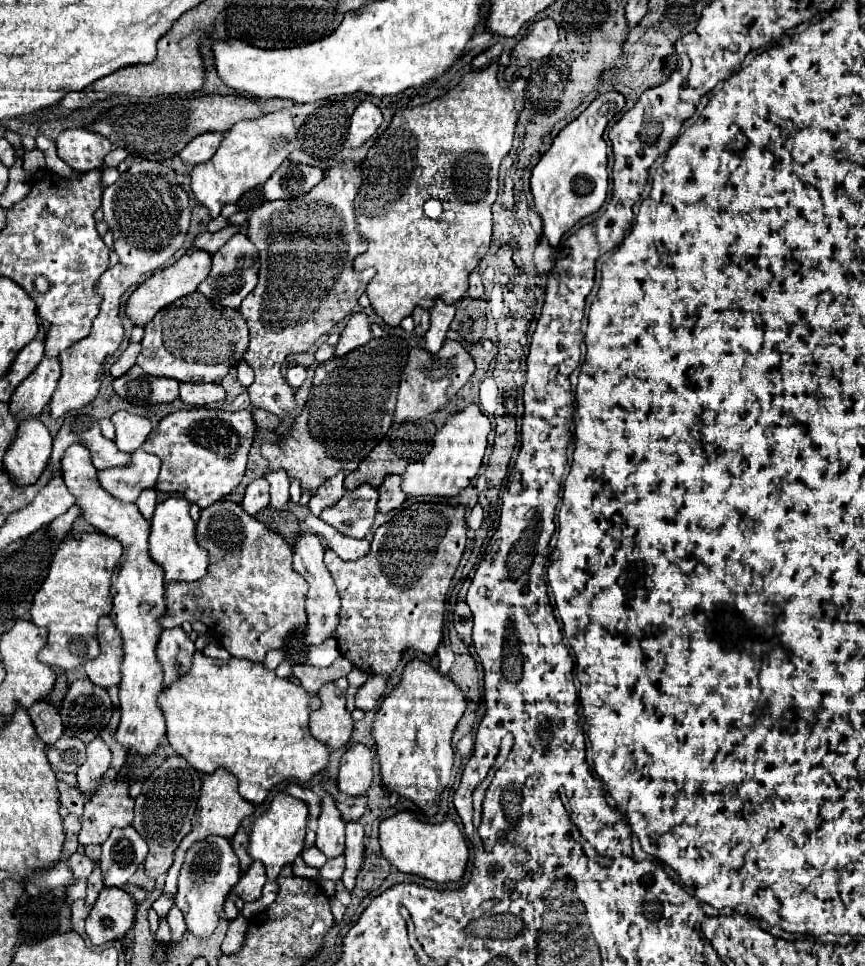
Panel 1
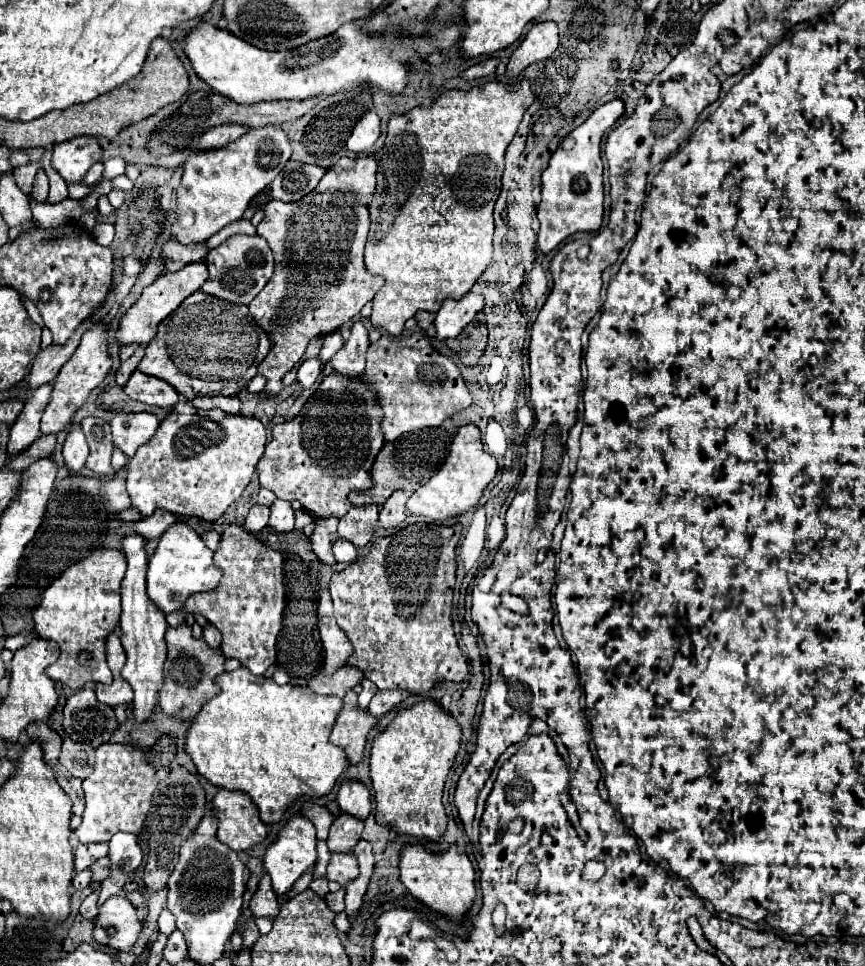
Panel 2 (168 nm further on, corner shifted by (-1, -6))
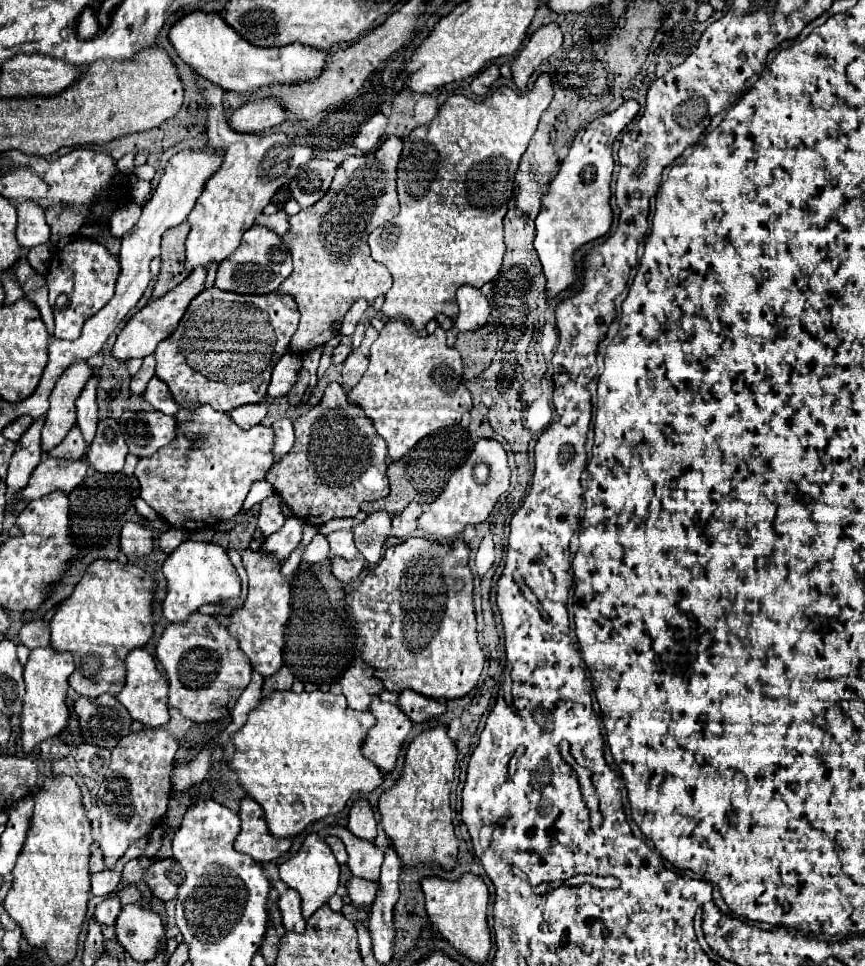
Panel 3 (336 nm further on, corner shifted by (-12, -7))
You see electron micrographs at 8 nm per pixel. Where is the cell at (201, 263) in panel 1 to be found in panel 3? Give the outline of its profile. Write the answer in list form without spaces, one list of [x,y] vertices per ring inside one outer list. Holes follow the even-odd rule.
[[[195,269],[193,273],[187,275],[185,281],[181,281],[169,293],[165,293],[159,299],[151,299],[137,315],[133,315],[127,321],[127,325],[123,327],[123,331],[119,333],[119,337],[117,337],[115,345],[113,345],[113,357],[117,361],[127,361],[127,359],[133,359],[133,357],[147,357],[147,355],[151,355],[155,351],[157,343],[163,341],[165,337],[169,337],[177,329],[177,323],[183,317],[189,301],[193,297],[197,297],[205,289],[205,285],[203,285],[205,283],[205,275],[207,275],[205,269]]]

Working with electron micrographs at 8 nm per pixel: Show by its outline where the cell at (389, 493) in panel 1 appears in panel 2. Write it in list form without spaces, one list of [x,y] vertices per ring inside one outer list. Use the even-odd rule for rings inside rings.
[[[396,490],[382,506],[380,506],[380,518],[378,518],[378,526],[380,528],[394,528],[398,526],[402,520],[406,520],[408,512],[406,512],[406,500],[408,494],[402,490]]]

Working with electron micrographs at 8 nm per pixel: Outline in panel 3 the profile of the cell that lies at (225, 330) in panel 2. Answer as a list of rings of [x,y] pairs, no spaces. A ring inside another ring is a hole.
[[[217,287],[205,289],[191,301],[173,335],[157,345],[155,377],[165,381],[173,399],[191,413],[201,405],[211,405],[219,413],[229,413],[247,403],[261,403],[267,395],[271,371],[287,351],[297,323],[295,299],[279,289],[267,295],[237,295]]]

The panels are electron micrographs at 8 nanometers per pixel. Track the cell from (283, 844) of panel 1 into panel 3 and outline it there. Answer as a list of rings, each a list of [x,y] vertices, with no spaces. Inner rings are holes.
[[[317,833],[307,835],[301,849],[279,867],[279,875],[291,889],[295,889],[301,895],[301,909],[305,919],[309,919],[319,907],[327,905],[339,887],[339,863]]]

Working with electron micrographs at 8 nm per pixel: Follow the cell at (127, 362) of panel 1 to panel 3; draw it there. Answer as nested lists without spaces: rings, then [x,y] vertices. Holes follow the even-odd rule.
[[[149,355],[143,359],[143,367],[139,369],[139,373],[131,379],[131,391],[135,395],[143,395],[143,391],[145,391],[145,387],[153,375],[155,375],[155,357]]]

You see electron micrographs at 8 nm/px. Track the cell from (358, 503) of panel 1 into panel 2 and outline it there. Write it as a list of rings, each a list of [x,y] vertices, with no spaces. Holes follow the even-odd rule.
[[[366,504],[366,506],[352,506],[346,516],[340,518],[338,524],[338,536],[352,542],[356,548],[364,548],[376,530],[378,524],[378,506]]]

